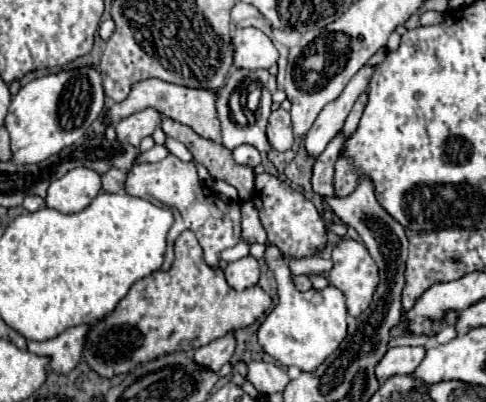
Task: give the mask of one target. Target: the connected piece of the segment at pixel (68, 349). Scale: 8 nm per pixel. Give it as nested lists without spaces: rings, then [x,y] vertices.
[[[93,325],[69,327],[67,331],[49,341],[27,341],[27,347],[37,355],[49,355],[51,369],[55,373],[71,373],[81,359],[81,349],[85,347],[85,337],[91,327]]]

